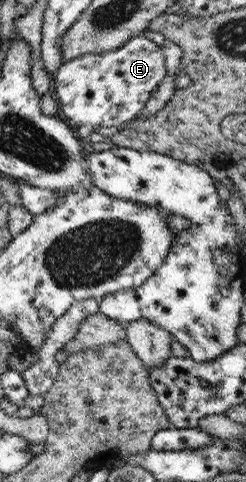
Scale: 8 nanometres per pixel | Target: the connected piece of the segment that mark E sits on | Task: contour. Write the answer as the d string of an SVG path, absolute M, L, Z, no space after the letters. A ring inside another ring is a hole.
M144 35L128 39L120 48L103 53L86 53L81 57L70 59L61 63L54 73L55 78L51 79L50 90L57 102L57 115L65 120L69 127L75 131L78 127L96 125L96 127L113 127L122 125L133 119L150 93L157 89L157 86L166 76L165 58L162 46L145 38Z

